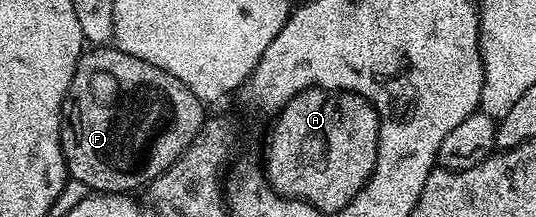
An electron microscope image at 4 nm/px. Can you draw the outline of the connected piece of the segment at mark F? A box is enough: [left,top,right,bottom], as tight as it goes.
[60,46,208,194]

